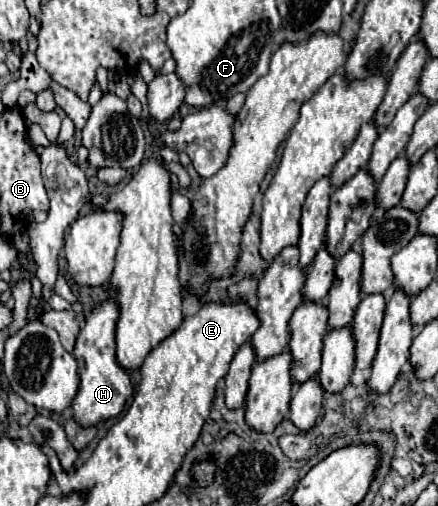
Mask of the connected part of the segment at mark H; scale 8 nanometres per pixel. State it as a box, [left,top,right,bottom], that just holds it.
[72,298,134,426]

